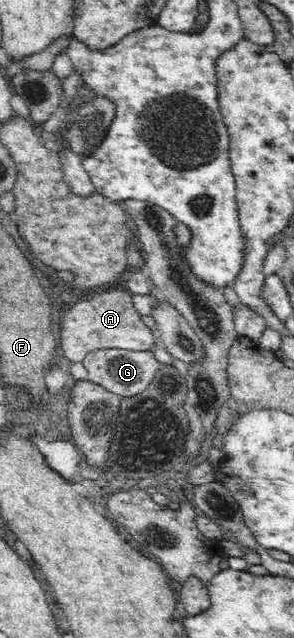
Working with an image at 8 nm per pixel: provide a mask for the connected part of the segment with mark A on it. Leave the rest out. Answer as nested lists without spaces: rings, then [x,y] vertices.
[[[111,290],[100,296],[87,299],[64,308],[61,318],[61,347],[63,358],[71,363],[82,363],[93,351],[103,349],[125,349],[129,351],[151,351],[157,346],[157,337],[143,321],[133,305],[133,294],[129,291]]]

